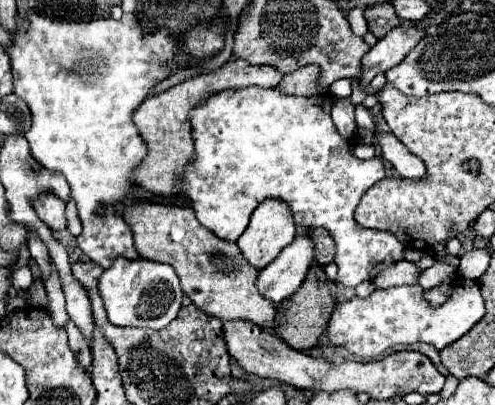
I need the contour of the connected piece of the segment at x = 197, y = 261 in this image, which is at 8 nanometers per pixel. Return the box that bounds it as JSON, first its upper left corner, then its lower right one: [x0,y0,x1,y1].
[123,201,275,325]

